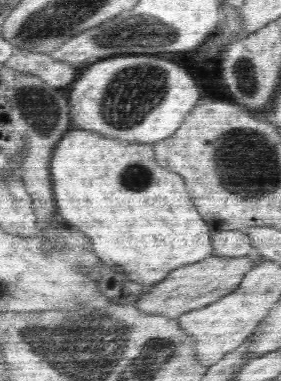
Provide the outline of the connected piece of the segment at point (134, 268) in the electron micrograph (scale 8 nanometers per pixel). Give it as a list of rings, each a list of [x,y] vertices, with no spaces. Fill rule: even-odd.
[[[71,127],[55,145],[49,167],[56,213],[63,222],[86,234],[92,250],[102,263],[114,272],[122,272],[130,281],[150,286],[170,272],[212,256],[210,227],[192,205],[193,197],[184,189],[180,174],[160,169],[154,157],[153,144],[138,144],[102,137],[98,133]]]

